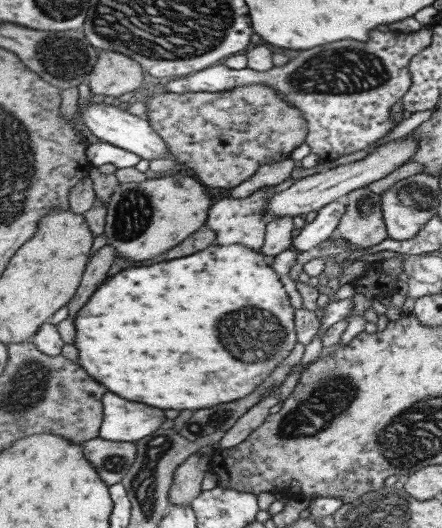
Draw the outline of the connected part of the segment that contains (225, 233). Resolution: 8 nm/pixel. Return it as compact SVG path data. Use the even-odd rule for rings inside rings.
M289 178L277 185L273 189L257 189L253 195L245 197L245 199L235 199L235 197L225 197L218 202L213 203L213 207L209 209L209 217L207 217L207 227L211 231L217 233L215 243L217 245L245 245L249 249L259 252L264 244L266 232L265 204L275 192L284 191L294 184L294 179Z

